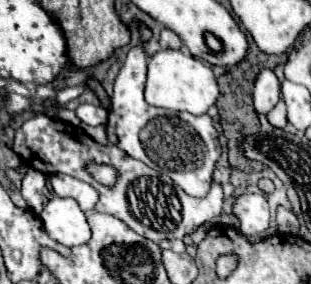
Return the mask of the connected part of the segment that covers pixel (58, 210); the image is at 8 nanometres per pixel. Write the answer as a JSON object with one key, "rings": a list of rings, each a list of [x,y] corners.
{"rings":[[[51,198],[39,218],[43,220],[45,232],[63,246],[87,244],[91,238],[85,214],[73,198]]]}

